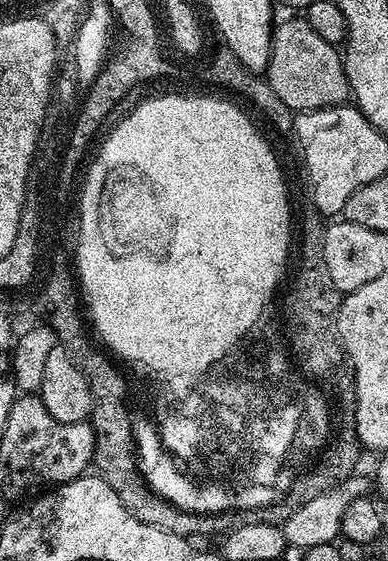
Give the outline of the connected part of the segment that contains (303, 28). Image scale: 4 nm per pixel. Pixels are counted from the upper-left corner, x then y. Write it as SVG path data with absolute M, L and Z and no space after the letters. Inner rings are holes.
M306 18L287 19L280 27L278 24L274 28L271 36L270 61L267 62L265 78L277 97L294 112L316 111L323 107L342 106L350 98L350 87L347 74L344 71L343 60L336 44L324 41L313 30L313 25L307 23Z

